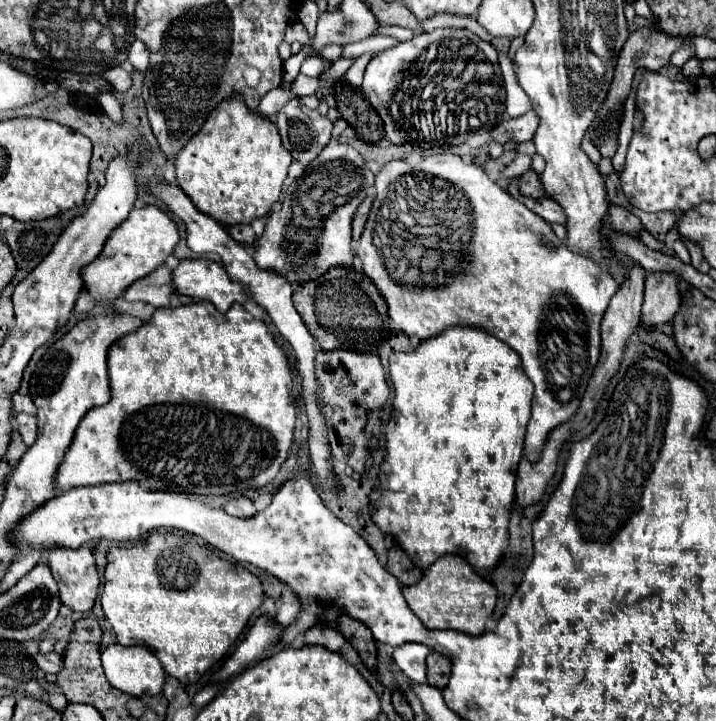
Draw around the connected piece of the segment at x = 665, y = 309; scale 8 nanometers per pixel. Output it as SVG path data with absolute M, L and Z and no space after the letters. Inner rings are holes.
M649 273L645 279L645 297L641 307L641 323L645 329L669 323L679 311L681 293L675 273Z

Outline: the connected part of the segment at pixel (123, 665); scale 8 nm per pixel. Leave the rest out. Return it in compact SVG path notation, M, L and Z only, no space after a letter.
M113 643L101 651L101 659L105 675L115 689L133 697L161 693L165 671L159 659L147 647L123 647Z

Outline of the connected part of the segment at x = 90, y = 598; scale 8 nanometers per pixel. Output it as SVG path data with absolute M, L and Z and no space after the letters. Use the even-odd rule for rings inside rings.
M81 545L81 549L53 549L47 563L59 585L61 603L75 613L91 611L99 589L91 545Z

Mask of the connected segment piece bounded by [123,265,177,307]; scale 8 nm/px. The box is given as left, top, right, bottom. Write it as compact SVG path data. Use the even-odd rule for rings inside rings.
M161 265L153 275L135 281L125 293L127 301L143 301L153 307L169 307L169 299L177 289L173 289L173 269Z

